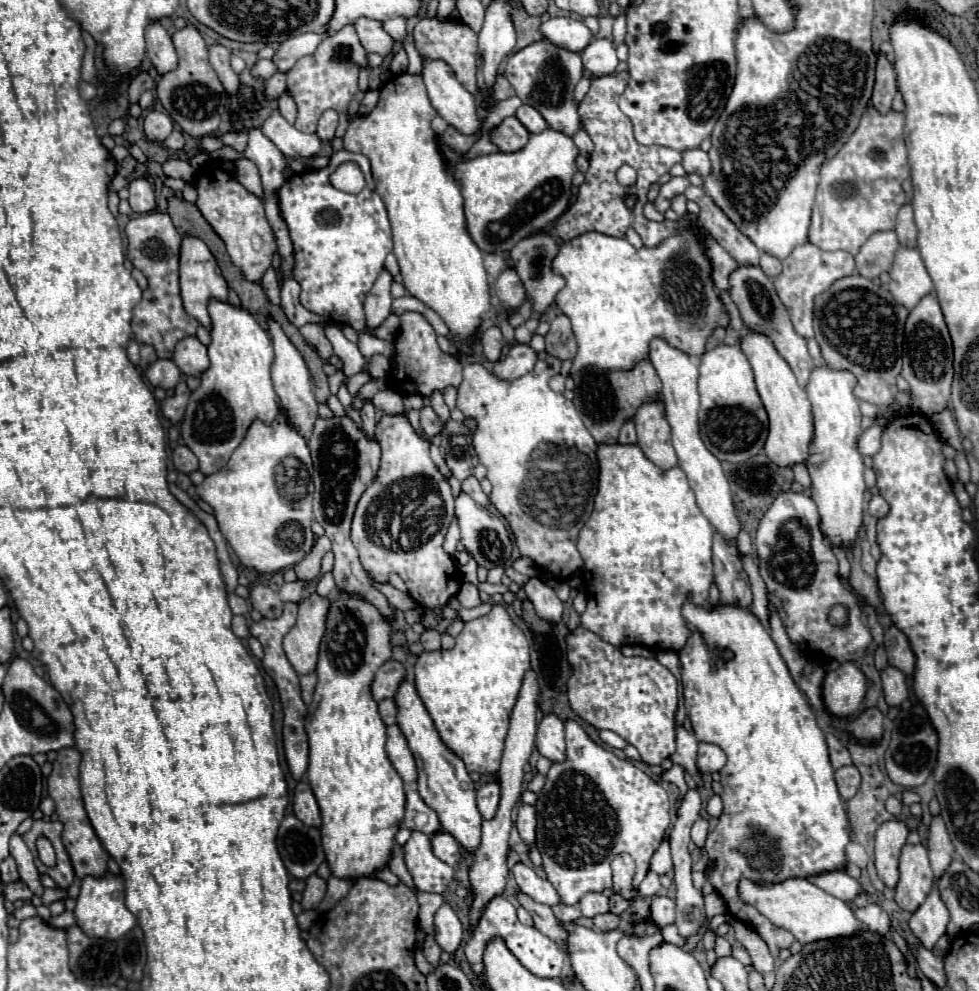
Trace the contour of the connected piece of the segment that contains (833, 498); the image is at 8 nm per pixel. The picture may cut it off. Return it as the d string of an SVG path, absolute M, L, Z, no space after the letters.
M817 367L807 383L807 395L813 411L813 439L809 445L807 471L811 477L809 497L817 503L821 515L821 533L831 547L849 549L849 543L857 539L863 519L865 481L863 481L863 457L857 451L857 439L861 435L859 403L853 395L855 377L849 371L833 371L829 367Z

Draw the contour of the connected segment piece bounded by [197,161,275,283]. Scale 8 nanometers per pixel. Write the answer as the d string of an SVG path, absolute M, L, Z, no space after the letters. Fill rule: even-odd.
M209 161L203 165L197 173L197 207L207 219L207 223L215 229L215 233L223 239L227 253L237 269L245 275L247 281L259 283L263 273L271 267L271 255L275 251L275 241L273 241L273 231L267 223L263 203L251 195L237 179L233 173L225 171L219 161Z

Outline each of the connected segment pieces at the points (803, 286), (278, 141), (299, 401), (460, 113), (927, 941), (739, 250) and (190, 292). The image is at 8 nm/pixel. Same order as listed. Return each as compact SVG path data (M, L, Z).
M805 243L801 247L795 247L793 253L783 259L783 271L781 275L777 275L777 279L773 279L775 291L781 299L781 303L787 307L791 323L795 327L795 331L805 337L811 339L813 337L813 325L811 325L811 307L813 307L813 297L823 293L833 281L853 275L855 273L855 259L853 255L849 255L847 251L821 251L817 245Z
M273 111L271 117L261 127L263 135L273 141L273 145L289 159L309 159L315 157L321 141L317 135L307 135L297 131L293 125L289 125L279 111Z
M269 319L269 335L275 349L275 359L271 365L271 379L275 385L275 393L279 397L279 405L287 411L291 425L309 439L313 431L313 423L317 419L317 401L313 397L313 385L309 383L309 369L301 353L295 349L295 345L289 341L289 337L283 333L281 325L275 319Z
M423 59L423 81L435 111L459 133L471 135L481 127L475 113L475 97L455 79L443 59Z
M933 887L931 895L925 899L925 903L913 913L909 927L911 933L917 937L917 941L925 949L933 949L939 937L947 933L947 923L949 923L949 911L943 905L937 887Z
M689 185L685 189L685 197L689 201L695 201L701 211L699 211L699 223L701 227L717 239L717 243L741 265L757 265L759 263L759 249L755 243L743 235L737 225L713 203L713 199L703 191L703 187Z
M193 235L183 237L181 253L179 253L179 277L181 277L181 299L183 299L185 311L209 329L211 319L207 313L207 301L211 297L225 301L227 299L227 283L225 283L225 279L217 267L215 257L211 255L207 245L199 237L193 237Z

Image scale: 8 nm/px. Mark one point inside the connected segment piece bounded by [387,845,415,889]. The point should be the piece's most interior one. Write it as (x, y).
(396, 864)

